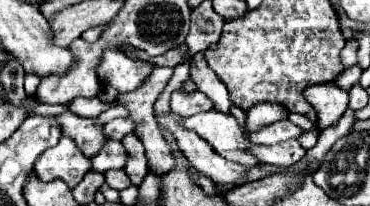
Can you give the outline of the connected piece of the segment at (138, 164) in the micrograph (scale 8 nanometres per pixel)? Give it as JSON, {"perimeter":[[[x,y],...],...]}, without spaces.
{"perimeter":[[[125,135],[121,139],[121,143],[125,145],[125,149],[129,151],[129,161],[127,161],[127,175],[131,179],[133,185],[139,185],[145,175],[147,175],[147,169],[149,169],[149,163],[147,163],[147,157],[145,157],[145,149],[143,149],[143,143],[139,139],[135,139],[135,135]]]}

